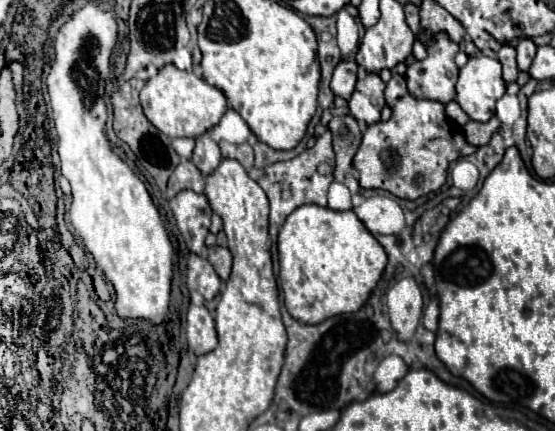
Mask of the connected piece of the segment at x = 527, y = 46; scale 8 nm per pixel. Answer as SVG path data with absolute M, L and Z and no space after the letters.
M520 39L520 43L516 45L516 53L518 53L518 69L528 71L536 55L536 45L532 43L532 39Z

